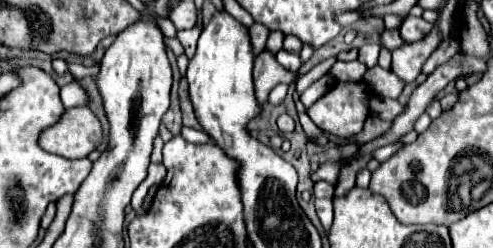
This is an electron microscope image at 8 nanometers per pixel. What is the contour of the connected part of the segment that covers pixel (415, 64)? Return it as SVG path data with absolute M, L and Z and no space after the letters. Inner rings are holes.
M435 23L435 29L433 29L433 33L429 33L429 37L417 41L417 43L409 43L409 45L405 45L405 49L397 49L397 53L393 53L391 71L395 75L399 75L403 83L413 83L421 75L423 63L435 51L439 41L441 39L437 37L437 23Z

